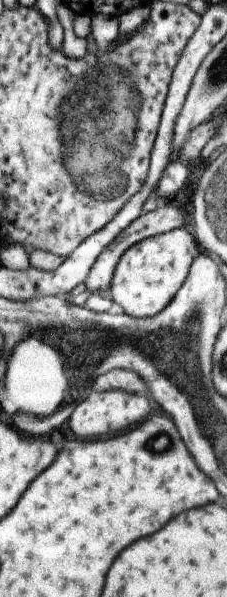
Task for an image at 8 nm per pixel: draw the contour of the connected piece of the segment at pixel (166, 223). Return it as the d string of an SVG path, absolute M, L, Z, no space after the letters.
M166 201L166 203L160 203L158 209L154 213L148 213L148 215L142 215L138 217L128 229L124 229L116 241L104 249L104 253L98 257L96 265L92 267L92 273L88 277L88 291L106 291L106 293L100 293L100 295L110 295L110 289L112 289L112 283L114 283L114 275L116 275L116 269L118 269L118 263L122 261L122 257L138 243L146 241L146 239L152 239L152 237L158 237L158 235L164 235L164 233L172 233L174 229L184 229L184 213L182 213L182 205L176 205L172 201Z

